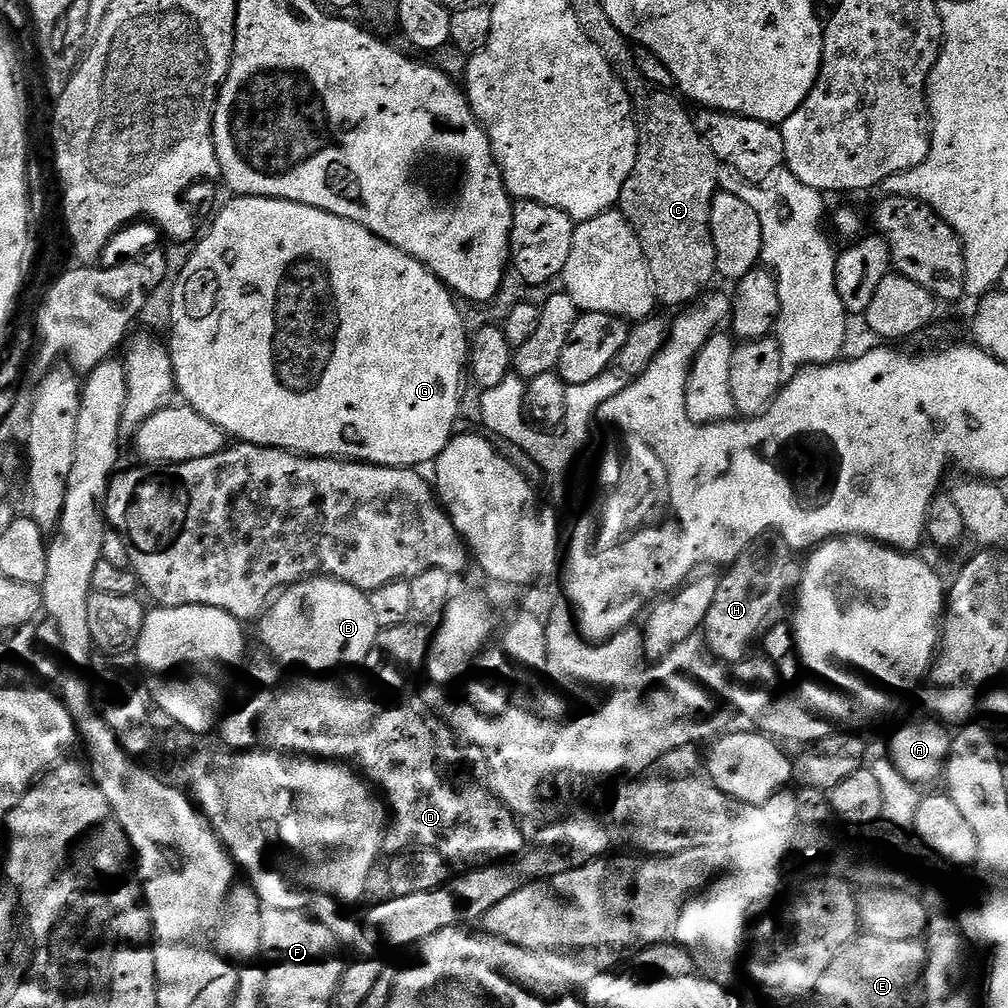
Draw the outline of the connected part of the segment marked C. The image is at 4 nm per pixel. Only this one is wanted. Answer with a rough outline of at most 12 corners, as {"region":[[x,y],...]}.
{"region":[[634,92],[640,146],[618,208],[657,301],[717,275],[722,165],[685,101]]}

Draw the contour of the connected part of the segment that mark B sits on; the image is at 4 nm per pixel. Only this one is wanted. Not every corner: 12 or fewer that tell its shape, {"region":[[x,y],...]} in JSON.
{"region":[[330,576],[259,617],[281,665],[363,665],[380,627],[368,593]]}

